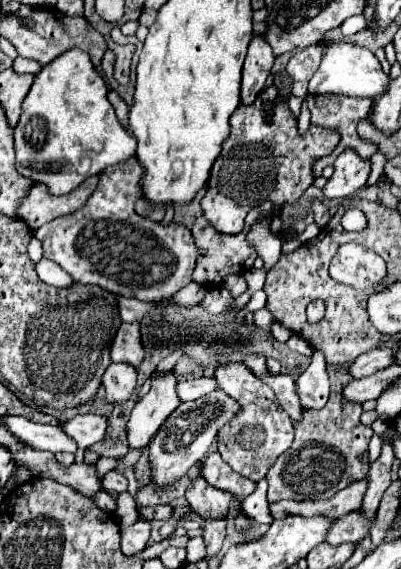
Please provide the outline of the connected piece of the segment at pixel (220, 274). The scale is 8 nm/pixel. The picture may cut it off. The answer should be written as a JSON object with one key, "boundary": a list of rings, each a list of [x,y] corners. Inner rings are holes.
{"boundary":[[[198,217],[198,221],[192,227],[192,237],[194,237],[194,243],[198,245],[198,261],[196,261],[196,269],[194,269],[194,275],[192,275],[194,281],[204,285],[204,287],[218,287],[226,275],[244,273],[244,271],[252,269],[254,259],[256,259],[256,251],[246,241],[246,235],[248,235],[248,231],[242,231],[238,235],[218,233],[206,221],[206,217]]]}

